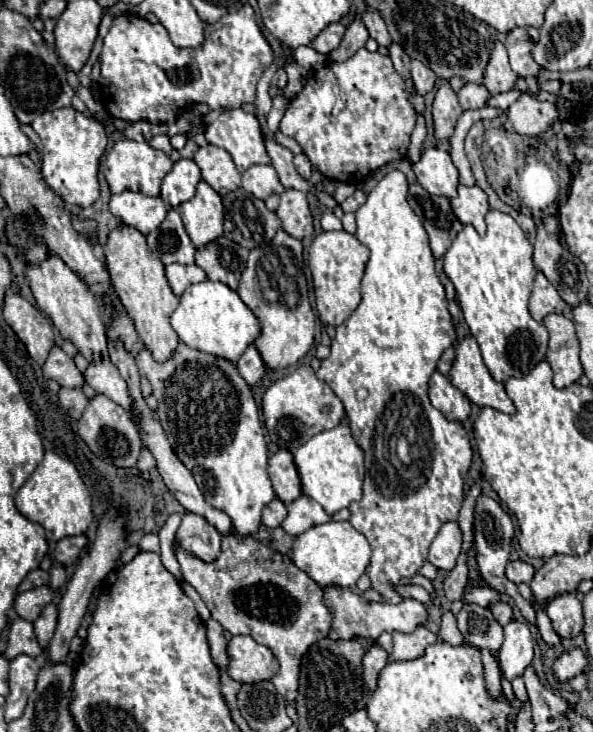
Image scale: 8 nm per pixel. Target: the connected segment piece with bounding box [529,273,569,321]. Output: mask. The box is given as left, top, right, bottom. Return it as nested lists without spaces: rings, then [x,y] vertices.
[[[537,273],[531,301],[529,301],[529,311],[535,321],[543,321],[545,315],[549,313],[563,313],[569,305],[561,299],[559,291],[545,279],[543,273]]]

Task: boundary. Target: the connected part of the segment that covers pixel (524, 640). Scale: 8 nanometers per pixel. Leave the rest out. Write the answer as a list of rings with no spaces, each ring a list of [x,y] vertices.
[[[511,619],[509,625],[505,627],[505,641],[499,651],[501,667],[509,681],[517,675],[523,675],[525,667],[533,659],[533,647],[535,643],[529,631],[529,623]]]

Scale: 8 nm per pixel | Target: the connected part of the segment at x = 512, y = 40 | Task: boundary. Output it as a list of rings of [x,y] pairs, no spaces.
[[[513,29],[505,35],[505,47],[509,51],[509,63],[511,63],[511,69],[521,75],[521,77],[527,77],[527,75],[539,75],[543,69],[535,63],[533,59],[533,47],[535,47],[535,41],[529,37],[527,29]]]

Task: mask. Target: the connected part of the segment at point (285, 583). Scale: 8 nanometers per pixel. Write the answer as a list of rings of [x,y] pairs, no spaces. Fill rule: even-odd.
[[[251,535],[223,537],[221,555],[213,563],[201,561],[179,545],[175,545],[173,551],[181,565],[183,579],[197,589],[215,621],[219,621],[231,635],[247,633],[257,643],[263,643],[273,651],[279,661],[279,671],[271,681],[287,701],[295,701],[299,689],[301,657],[309,645],[323,639],[331,629],[331,611],[323,605],[321,587],[303,571],[299,571],[287,555],[265,547]],[[245,563],[245,575],[235,579],[231,569]]]

